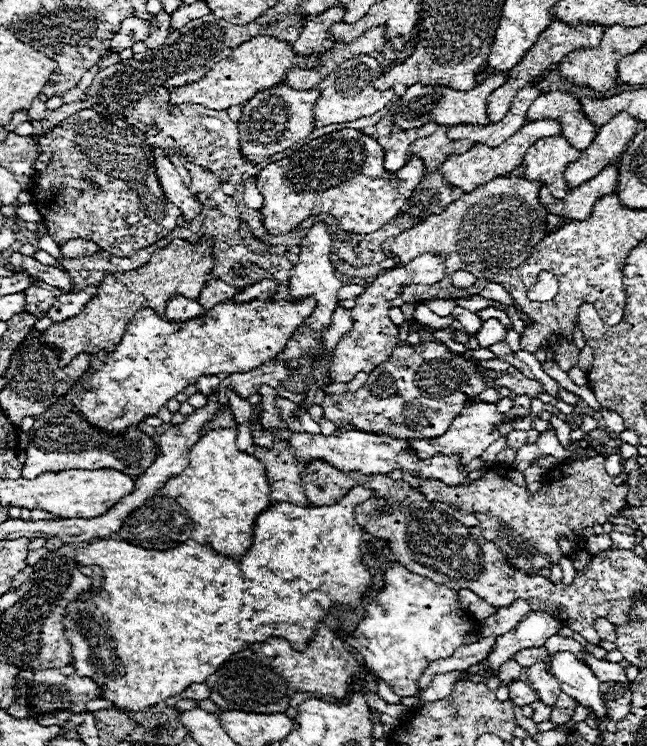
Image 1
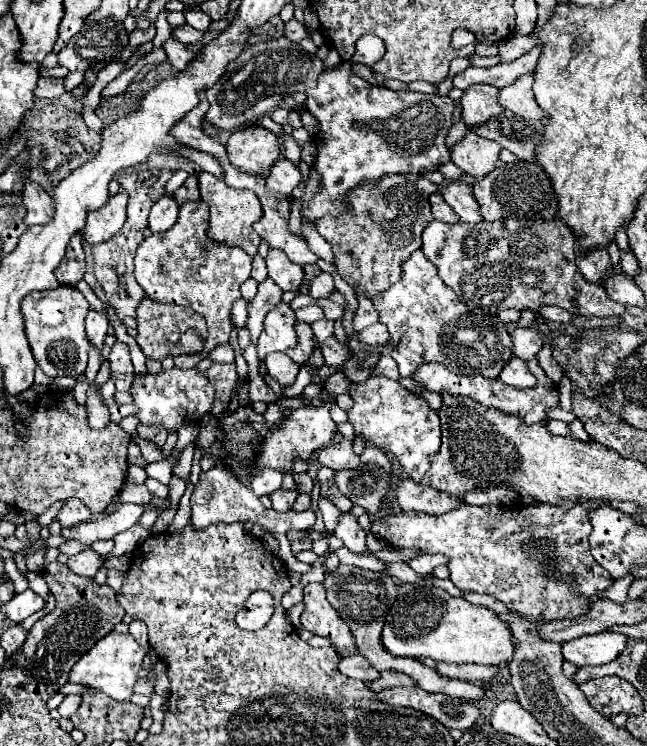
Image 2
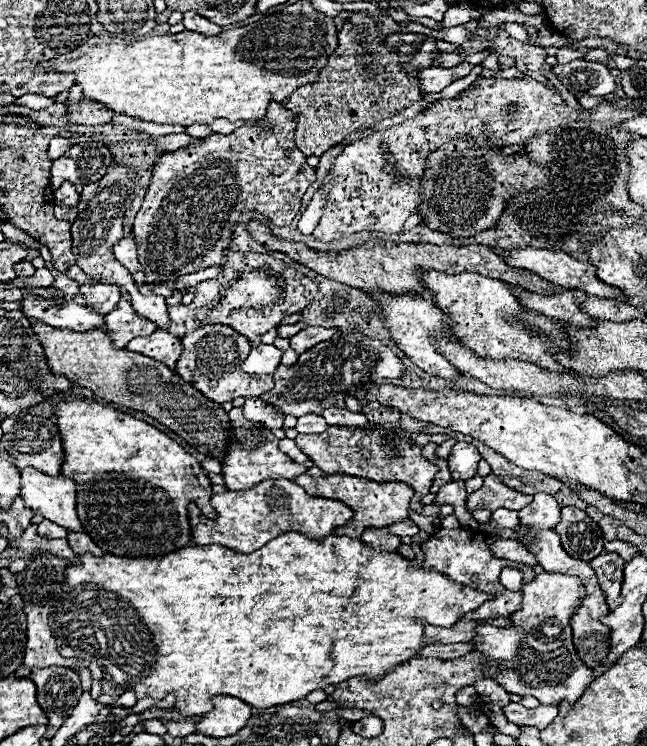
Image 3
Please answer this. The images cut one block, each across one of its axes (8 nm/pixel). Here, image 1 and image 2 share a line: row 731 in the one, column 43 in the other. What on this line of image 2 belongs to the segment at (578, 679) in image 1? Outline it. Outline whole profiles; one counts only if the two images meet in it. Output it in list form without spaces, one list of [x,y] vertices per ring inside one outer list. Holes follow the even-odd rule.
[[[26,588],[24,592],[18,592],[12,596],[10,602],[6,602],[2,606],[2,612],[14,622],[20,624],[22,620],[26,620],[30,614],[38,612],[44,606],[44,598],[36,592],[32,592],[30,588]]]

